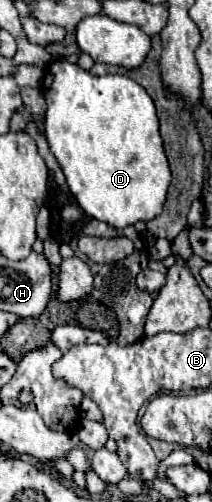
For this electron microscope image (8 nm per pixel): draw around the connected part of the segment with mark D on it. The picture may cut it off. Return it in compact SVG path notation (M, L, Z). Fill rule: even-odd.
M54 60L40 88L48 104L46 140L80 208L114 228L156 218L172 176L148 92L128 76L92 76L68 60Z

